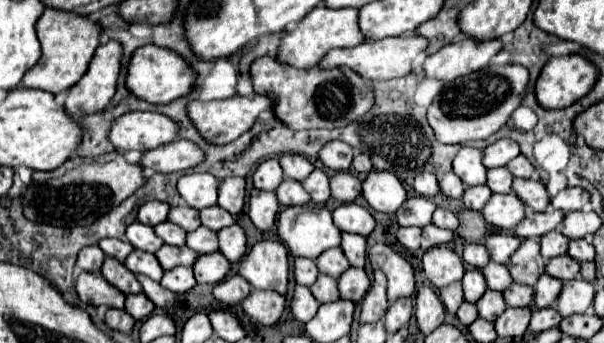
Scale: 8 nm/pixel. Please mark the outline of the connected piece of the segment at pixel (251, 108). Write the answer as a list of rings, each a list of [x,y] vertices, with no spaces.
[[[248,95],[248,97],[230,97],[230,99],[222,99],[222,101],[190,101],[186,105],[186,113],[190,117],[190,121],[194,123],[194,127],[198,129],[198,133],[212,145],[224,145],[230,143],[234,139],[238,139],[242,133],[246,133],[258,113],[266,111],[272,107],[272,101],[266,95]]]

